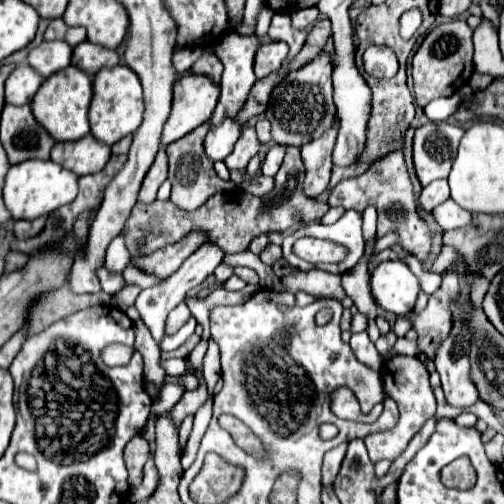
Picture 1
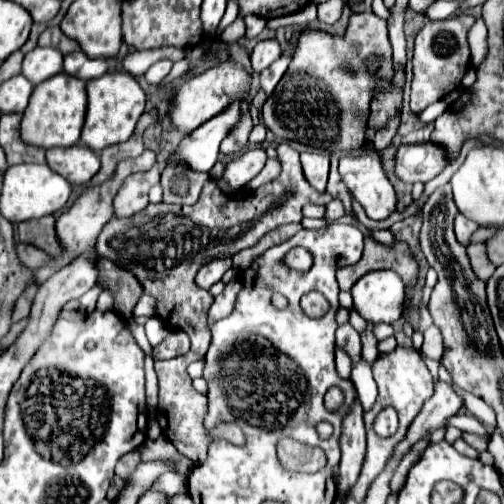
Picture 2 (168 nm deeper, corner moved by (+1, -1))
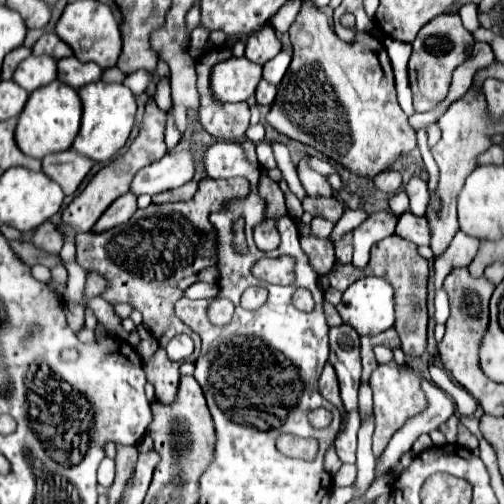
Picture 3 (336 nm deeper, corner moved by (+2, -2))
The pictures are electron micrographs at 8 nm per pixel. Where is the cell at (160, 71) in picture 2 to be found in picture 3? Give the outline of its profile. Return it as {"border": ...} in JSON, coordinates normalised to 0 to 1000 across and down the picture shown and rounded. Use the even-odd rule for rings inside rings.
{"border":[[[276,137],[276,141],[252,149],[248,169],[252,169],[268,188],[280,188],[280,185],[292,185],[292,181],[296,181],[296,173],[304,169],[304,161],[308,161],[308,141]]]}

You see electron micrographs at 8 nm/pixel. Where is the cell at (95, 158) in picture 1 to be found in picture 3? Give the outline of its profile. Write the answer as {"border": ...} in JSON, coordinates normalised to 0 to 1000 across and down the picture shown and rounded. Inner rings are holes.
{"border":[[[145,296],[85,312],[85,343],[109,355],[109,363],[125,371],[129,387],[145,387],[153,379],[153,371],[173,351],[181,331],[185,319],[169,308],[157,308]]]}

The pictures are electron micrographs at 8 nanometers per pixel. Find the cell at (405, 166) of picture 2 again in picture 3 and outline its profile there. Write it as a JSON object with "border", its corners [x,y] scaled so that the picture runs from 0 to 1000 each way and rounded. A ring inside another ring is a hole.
{"border":[[[768,335],[768,339],[760,339],[760,343],[752,343],[752,347],[744,351],[744,367],[748,367],[756,379],[784,383],[784,379],[792,379],[792,371],[800,367],[800,351],[796,351],[796,343],[788,343],[788,339],[780,339],[780,335]]]}

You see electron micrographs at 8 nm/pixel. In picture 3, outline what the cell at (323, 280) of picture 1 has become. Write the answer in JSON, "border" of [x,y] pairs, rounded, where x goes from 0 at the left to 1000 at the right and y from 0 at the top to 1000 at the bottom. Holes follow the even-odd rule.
{"border":[[[772,466],[740,486],[736,514],[732,514],[728,530],[708,534],[708,530],[700,530],[698,522],[665,526],[649,542],[653,565],[677,579],[704,562],[712,550],[728,550],[728,546],[760,550],[784,569],[784,625],[788,625],[784,653],[796,669],[796,692],[812,704],[835,704],[847,685],[843,681],[843,673],[847,673],[847,605],[843,605],[843,597],[847,597],[851,530],[847,530],[847,518],[827,502],[827,486],[796,474],[792,466]]]}

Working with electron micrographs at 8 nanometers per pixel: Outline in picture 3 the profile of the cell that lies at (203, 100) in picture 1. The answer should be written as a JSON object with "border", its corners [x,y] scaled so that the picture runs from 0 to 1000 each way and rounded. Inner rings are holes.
{"border":[[[458,113],[438,121],[419,141],[419,192],[431,204],[490,200],[518,157],[518,129],[486,113]]]}

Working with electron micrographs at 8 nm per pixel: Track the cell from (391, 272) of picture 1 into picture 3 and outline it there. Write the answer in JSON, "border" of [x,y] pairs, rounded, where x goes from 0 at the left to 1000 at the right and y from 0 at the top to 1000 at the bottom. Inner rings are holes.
{"border":[[[720,550],[704,558],[685,581],[677,601],[669,605],[673,625],[681,629],[681,641],[696,645],[712,665],[748,665],[780,649],[784,641],[784,577],[776,562],[768,562],[756,550]]]}

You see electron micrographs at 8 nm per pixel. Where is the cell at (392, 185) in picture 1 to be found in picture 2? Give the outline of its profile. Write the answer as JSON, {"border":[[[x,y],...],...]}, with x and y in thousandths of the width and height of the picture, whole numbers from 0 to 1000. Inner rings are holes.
{"border":[[[663,393],[659,401],[647,405],[647,433],[651,437],[671,437],[679,429],[683,429],[683,409],[679,409],[679,401],[671,393]]]}

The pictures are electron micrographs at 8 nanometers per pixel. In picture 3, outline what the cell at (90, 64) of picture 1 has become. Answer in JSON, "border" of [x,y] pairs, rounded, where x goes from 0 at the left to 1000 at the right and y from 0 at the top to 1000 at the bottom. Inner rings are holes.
{"border":[[[153,113],[117,117],[113,133],[117,133],[113,153],[125,157],[125,165],[153,173],[153,177],[173,165],[200,161],[200,149],[204,149],[204,137],[192,125],[161,125]]]}

